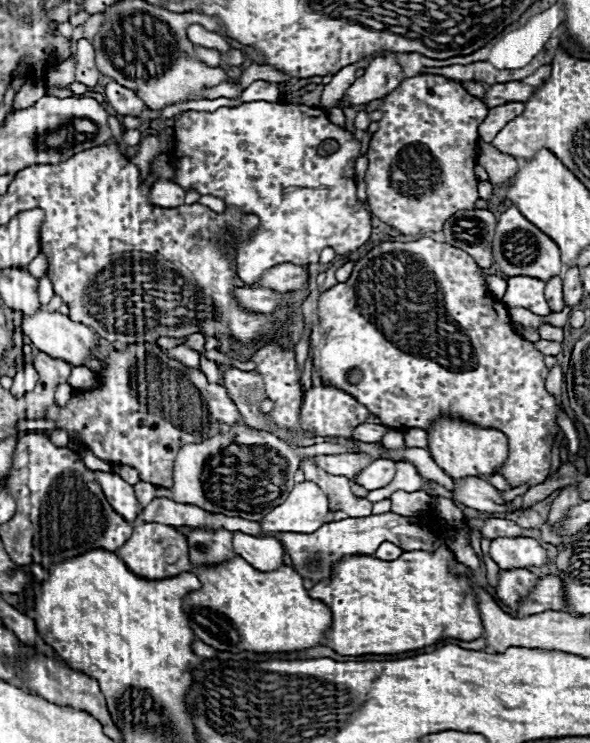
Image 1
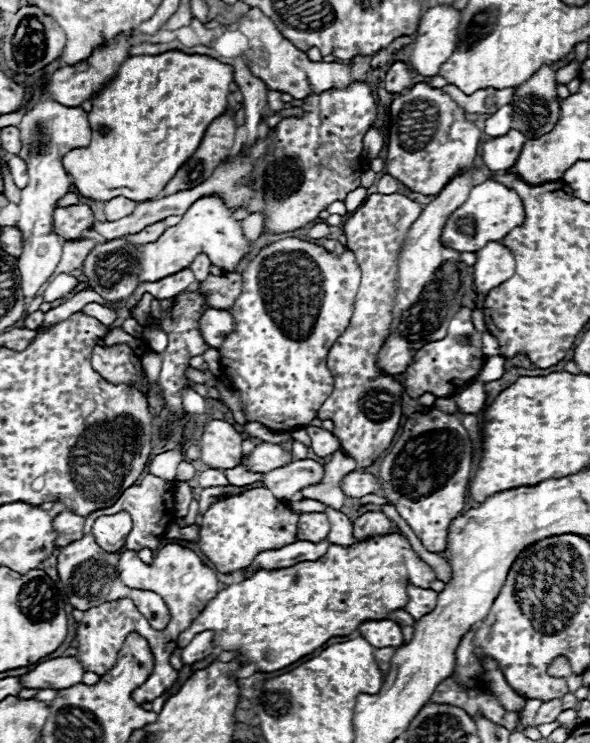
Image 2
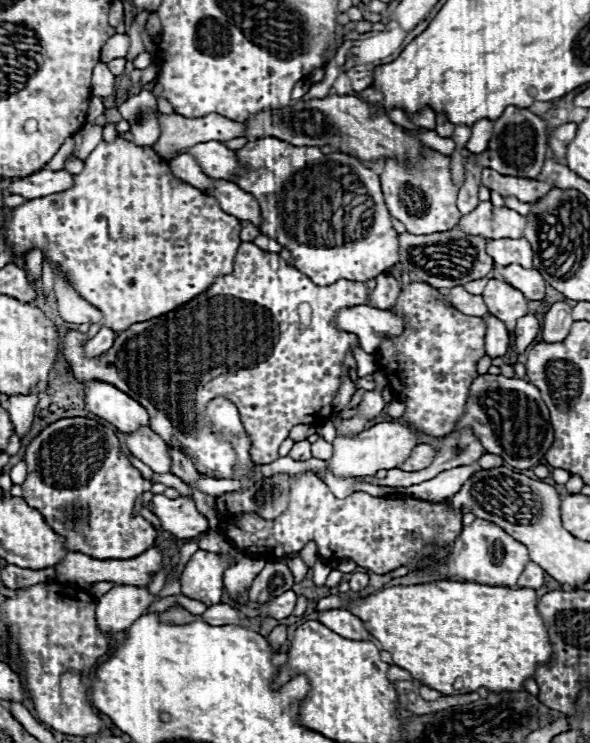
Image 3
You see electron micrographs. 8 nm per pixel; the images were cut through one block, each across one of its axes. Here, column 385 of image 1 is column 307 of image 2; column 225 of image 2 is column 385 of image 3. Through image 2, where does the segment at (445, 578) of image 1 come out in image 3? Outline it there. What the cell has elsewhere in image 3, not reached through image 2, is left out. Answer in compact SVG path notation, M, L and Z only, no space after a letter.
M432 582L384 588L354 602L344 602L336 594L318 600L318 610L330 608L348 608L356 614L382 648L392 654L396 666L408 670L414 680L424 682L444 696L470 694L478 688L486 688L490 692L518 692L528 678L534 678L536 666L544 666L552 660L552 644L548 642L548 632L544 630L544 622L538 614L538 596L532 588L512 590L506 586L474 582Z

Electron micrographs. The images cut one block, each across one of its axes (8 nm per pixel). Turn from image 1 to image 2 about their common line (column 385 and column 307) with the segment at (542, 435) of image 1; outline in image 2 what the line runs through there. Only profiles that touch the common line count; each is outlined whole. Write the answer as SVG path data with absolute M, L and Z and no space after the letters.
M282 238L254 256L244 270L246 292L230 308L238 322L236 330L220 348L224 374L232 388L240 392L250 422L260 422L274 432L290 432L294 426L308 426L310 420L316 418L316 412L334 388L332 374L326 366L326 354L350 322L358 284L360 270L350 250L336 258L322 246L298 238Z

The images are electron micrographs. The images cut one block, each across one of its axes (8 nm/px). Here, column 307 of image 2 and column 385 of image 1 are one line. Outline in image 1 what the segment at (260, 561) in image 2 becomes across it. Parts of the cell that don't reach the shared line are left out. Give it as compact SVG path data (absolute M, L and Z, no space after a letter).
M382 542L380 546L378 546L378 550L374 552L374 556L376 558L380 558L380 560L396 560L400 554L402 554L404 550L400 550L396 544L392 544L392 542Z

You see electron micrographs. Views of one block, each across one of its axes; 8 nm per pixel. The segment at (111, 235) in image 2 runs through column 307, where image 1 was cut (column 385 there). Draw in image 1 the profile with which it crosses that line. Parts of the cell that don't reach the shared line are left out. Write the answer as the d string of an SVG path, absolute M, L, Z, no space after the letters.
M414 76L406 78L400 84L400 90L392 92L388 98L382 98L380 110L384 112L378 122L380 128L374 132L368 146L368 206L374 216L378 216L384 224L398 230L404 236L414 236L422 232L438 232L444 222L456 214L458 210L472 210L478 196L476 184L478 178L474 174L474 148L478 142L478 126L488 114L488 106L470 96L460 82L448 80L444 76Z

